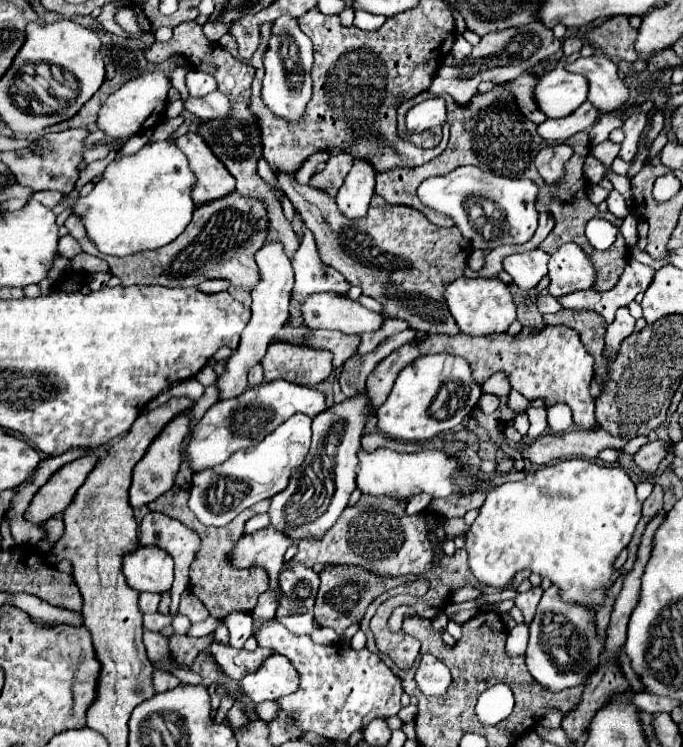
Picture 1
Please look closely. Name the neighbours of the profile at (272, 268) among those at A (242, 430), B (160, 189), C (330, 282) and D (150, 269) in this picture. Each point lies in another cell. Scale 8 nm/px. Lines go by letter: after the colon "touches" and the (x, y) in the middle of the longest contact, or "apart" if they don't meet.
A: touches (233, 397)
B: apart
C: touches (293, 278)
D: touches (256, 263)

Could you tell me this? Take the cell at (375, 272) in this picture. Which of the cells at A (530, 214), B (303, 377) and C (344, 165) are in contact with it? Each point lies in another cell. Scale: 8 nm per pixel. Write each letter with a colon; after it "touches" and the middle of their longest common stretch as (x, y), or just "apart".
A: touches (464, 236)
B: apart
C: touches (322, 191)

